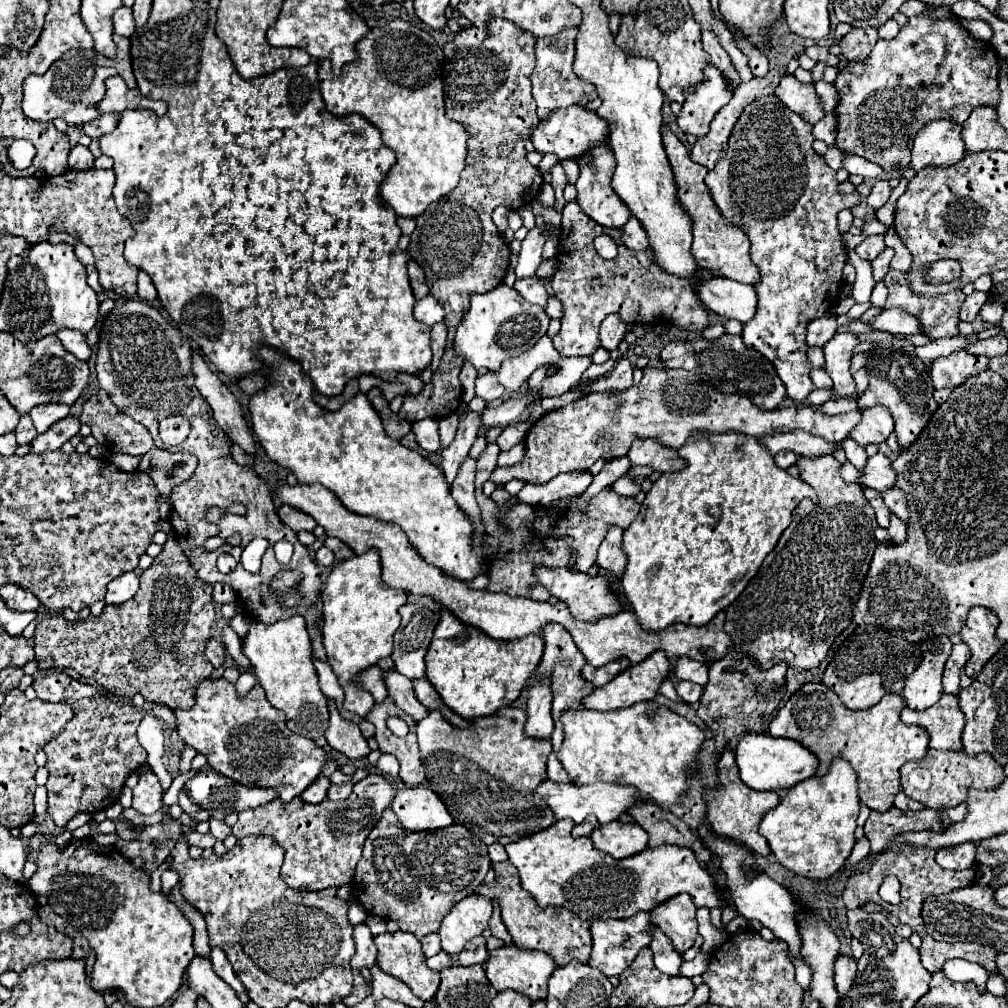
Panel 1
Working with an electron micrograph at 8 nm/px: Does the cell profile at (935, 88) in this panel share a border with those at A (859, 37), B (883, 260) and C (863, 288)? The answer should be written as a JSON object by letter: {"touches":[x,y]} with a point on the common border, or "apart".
{"A":{"touches":[867,57]},"B":"apart","C":"apart"}

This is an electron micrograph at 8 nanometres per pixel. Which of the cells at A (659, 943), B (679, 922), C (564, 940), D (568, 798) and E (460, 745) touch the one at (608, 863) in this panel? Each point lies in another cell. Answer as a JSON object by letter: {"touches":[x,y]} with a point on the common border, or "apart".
{"A":"apart","B":{"touches":[676,895]},"C":{"touches":[536,901]},"D":{"touches":[566,818]},"E":{"touches":[530,834]}}

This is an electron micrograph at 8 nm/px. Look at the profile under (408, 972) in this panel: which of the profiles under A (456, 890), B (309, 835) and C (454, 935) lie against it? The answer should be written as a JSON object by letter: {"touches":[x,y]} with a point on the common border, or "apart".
{"A":{"touches":[410,933]},"B":"apart","C":"apart"}

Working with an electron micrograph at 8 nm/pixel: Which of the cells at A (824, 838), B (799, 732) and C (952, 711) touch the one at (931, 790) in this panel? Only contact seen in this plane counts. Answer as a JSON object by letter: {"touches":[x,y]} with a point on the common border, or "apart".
{"A":"apart","B":{"touches":[908,762]},"C":{"touches":[944,750]}}

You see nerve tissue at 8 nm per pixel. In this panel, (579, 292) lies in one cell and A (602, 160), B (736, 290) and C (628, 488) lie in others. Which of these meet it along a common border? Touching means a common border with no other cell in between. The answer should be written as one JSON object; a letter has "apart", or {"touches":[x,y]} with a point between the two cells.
{"A":{"touches":[594,219]},"B":{"touches":[698,296]},"C":"apart"}

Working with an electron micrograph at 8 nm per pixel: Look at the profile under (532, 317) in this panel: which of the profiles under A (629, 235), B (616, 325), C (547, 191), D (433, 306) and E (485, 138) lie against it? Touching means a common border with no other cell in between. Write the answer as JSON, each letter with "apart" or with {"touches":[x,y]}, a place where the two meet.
{"A":"apart","B":"apart","C":"apart","D":"apart","E":{"touches":[462,316]}}

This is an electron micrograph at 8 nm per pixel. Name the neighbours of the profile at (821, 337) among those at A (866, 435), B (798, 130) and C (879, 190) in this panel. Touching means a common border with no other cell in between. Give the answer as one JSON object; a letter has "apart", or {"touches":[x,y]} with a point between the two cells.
{"A":"apart","B":{"touches":[809,323]},"C":"apart"}

